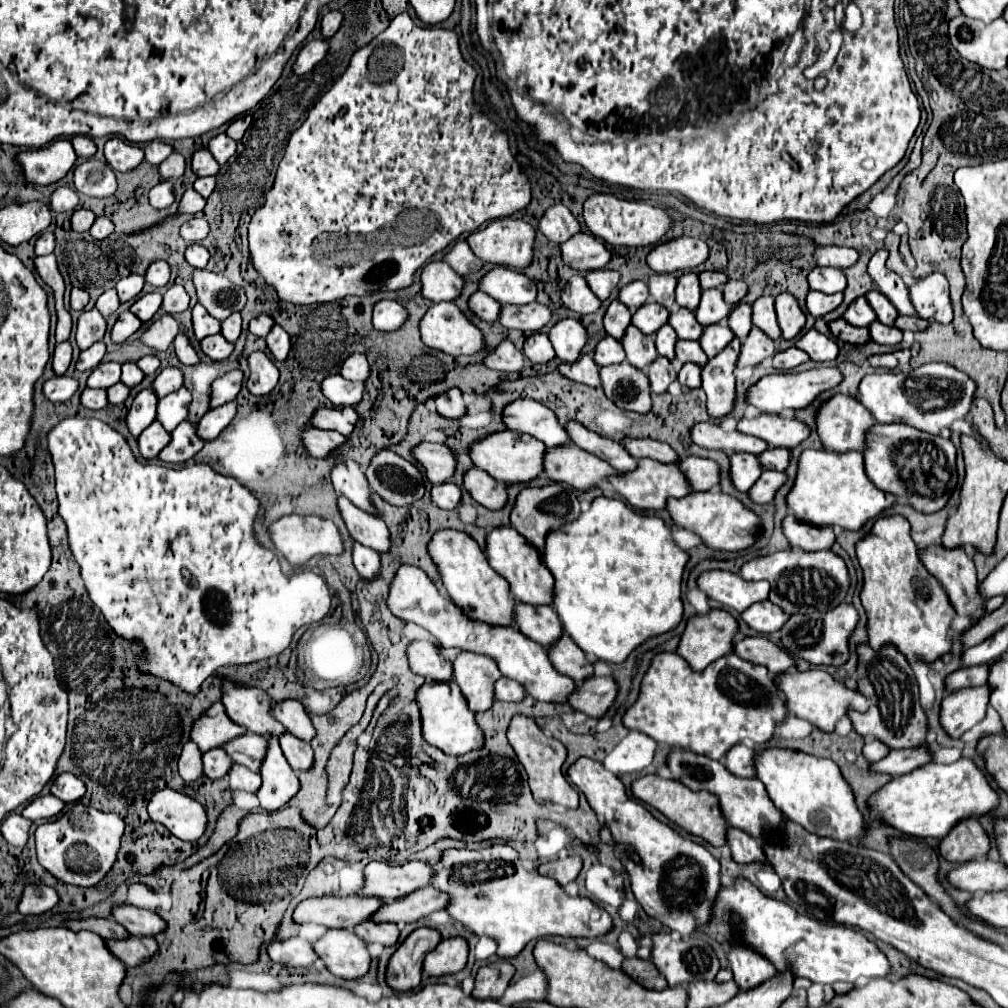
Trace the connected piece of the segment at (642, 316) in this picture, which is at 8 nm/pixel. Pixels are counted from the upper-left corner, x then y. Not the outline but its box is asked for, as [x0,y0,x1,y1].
[633,302,669,334]

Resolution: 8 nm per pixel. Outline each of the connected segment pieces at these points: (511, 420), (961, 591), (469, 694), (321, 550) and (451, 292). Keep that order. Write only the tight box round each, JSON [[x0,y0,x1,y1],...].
[[503,398,571,448],[921,546,983,618],[453,652,503,712],[269,514,345,566],[421,262,465,302]]

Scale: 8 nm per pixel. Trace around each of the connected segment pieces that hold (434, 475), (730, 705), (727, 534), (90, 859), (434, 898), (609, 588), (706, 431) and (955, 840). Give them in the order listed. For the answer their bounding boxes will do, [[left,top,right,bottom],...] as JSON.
[[413,442,457,484],[623,652,787,762],[667,490,761,552],[37,802,123,888],[371,886,449,922],[545,498,689,664],[691,422,769,454],[939,820,991,864]]

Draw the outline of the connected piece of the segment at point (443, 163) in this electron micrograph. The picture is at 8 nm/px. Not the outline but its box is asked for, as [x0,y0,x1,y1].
[249,12,531,306]

